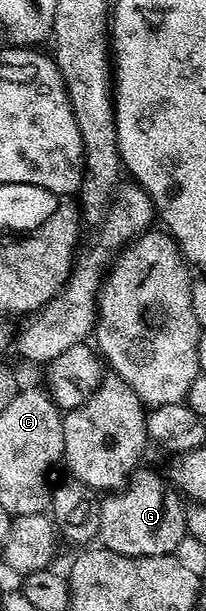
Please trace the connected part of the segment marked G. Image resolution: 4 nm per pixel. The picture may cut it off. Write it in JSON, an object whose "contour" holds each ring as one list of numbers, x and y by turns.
{"contour":[[137,472,126,488,109,493,100,502,102,523,99,544,118,555,171,557,186,541,186,505,167,476]]}

